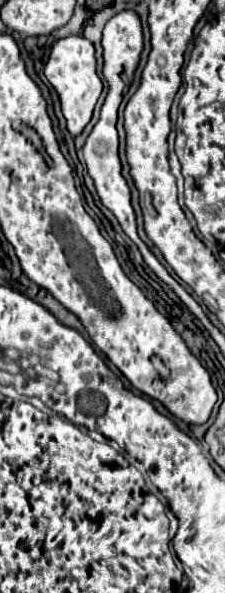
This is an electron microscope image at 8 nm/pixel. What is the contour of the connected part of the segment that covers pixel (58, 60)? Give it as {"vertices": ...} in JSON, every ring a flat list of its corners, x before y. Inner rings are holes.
{"vertices":[[71,35,65,39,59,39,49,55,49,61,45,65,45,77,53,85,53,89,59,95,63,117,67,119,67,129,71,135,79,135,83,127,89,123,93,107,101,95,103,83,95,69,95,47,91,41,79,35]]}

